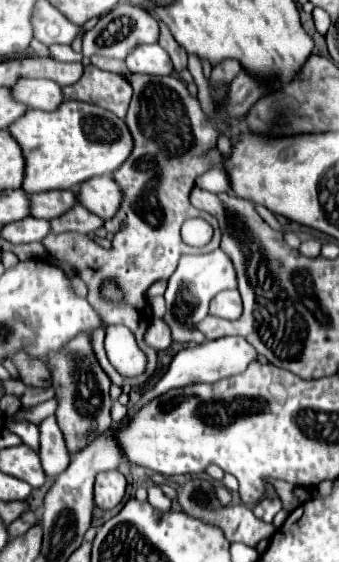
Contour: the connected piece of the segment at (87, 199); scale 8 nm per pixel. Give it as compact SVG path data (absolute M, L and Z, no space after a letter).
M94 177L94 181L86 181L78 193L80 203L98 217L104 217L104 221L118 213L124 199L120 185L116 185L112 177Z

